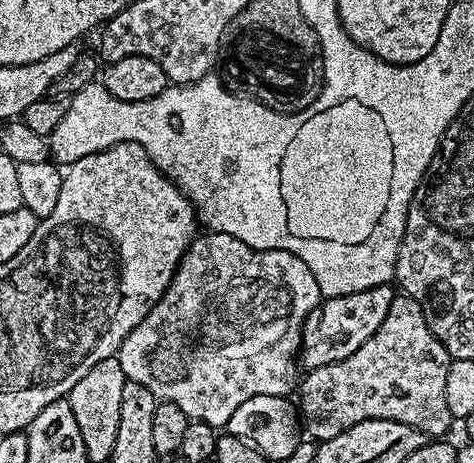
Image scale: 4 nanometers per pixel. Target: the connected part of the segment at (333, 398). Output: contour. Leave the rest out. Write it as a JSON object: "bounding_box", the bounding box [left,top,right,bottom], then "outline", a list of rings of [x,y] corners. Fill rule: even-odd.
{"bounding_box":[298,296,454,443],"outline":[[[393,296],[382,327],[354,355],[303,374],[298,385],[303,428],[311,440],[319,443],[342,435],[354,423],[386,419],[406,423],[429,438],[443,438],[454,425],[450,407],[446,407],[449,360],[446,347],[430,331],[422,307],[409,297]]]}

